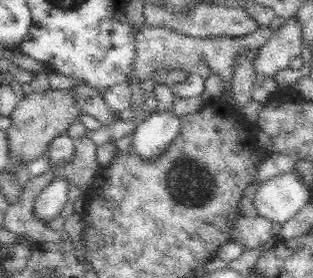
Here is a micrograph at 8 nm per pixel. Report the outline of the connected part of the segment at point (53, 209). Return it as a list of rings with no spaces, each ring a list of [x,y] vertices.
[[[62,175],[54,176],[46,187],[35,198],[33,213],[35,217],[47,224],[54,220],[67,203],[69,185],[72,181]]]

